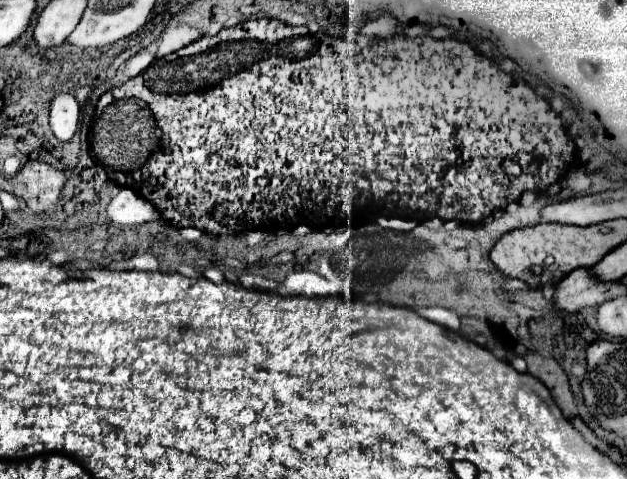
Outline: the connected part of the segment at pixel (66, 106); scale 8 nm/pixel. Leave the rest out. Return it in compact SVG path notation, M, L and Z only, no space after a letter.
M61 93L51 101L51 131L61 143L67 143L73 139L77 125L79 125L79 113L81 107L69 93Z

